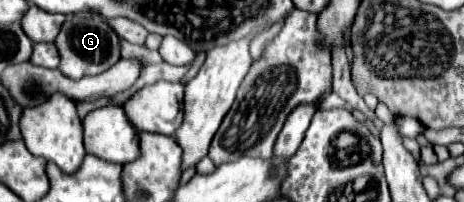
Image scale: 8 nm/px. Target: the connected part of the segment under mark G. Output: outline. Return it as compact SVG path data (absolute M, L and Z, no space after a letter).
M67 16L55 44L61 54L59 70L67 78L73 78L73 80L79 80L83 76L101 74L101 72L109 70L111 66L115 66L121 58L119 36L113 32L113 28L105 20L81 20L81 18Z

